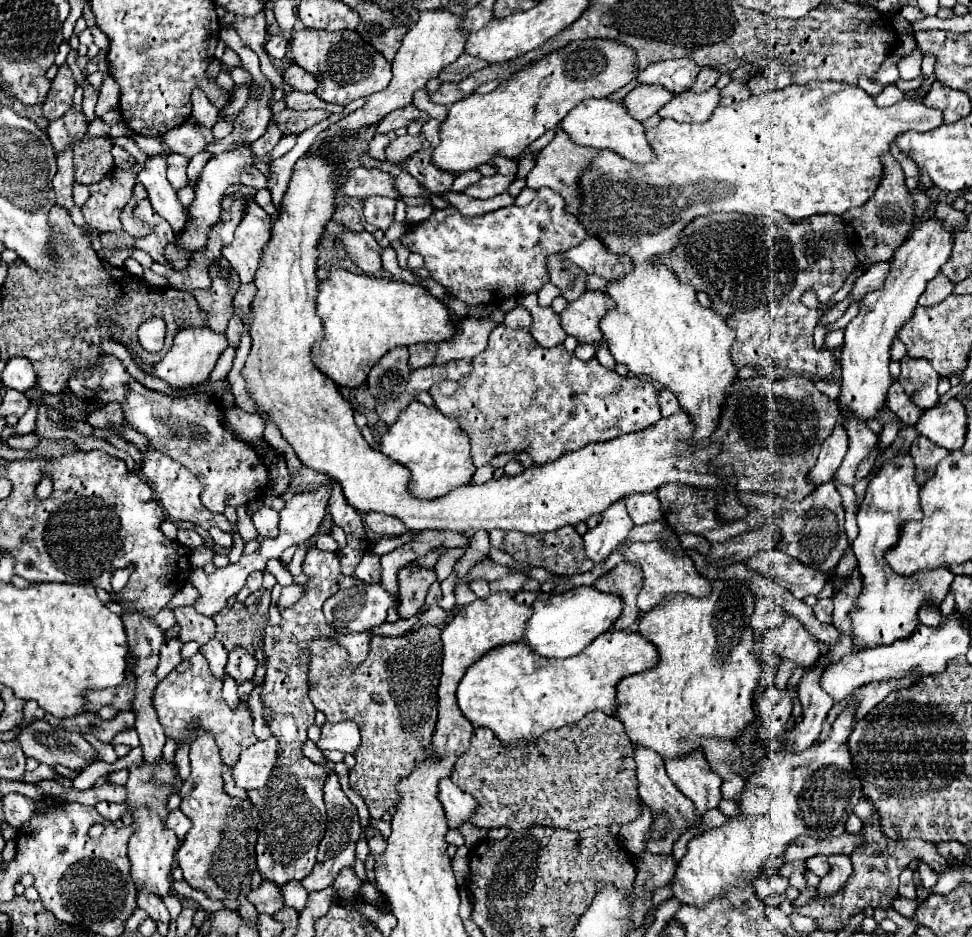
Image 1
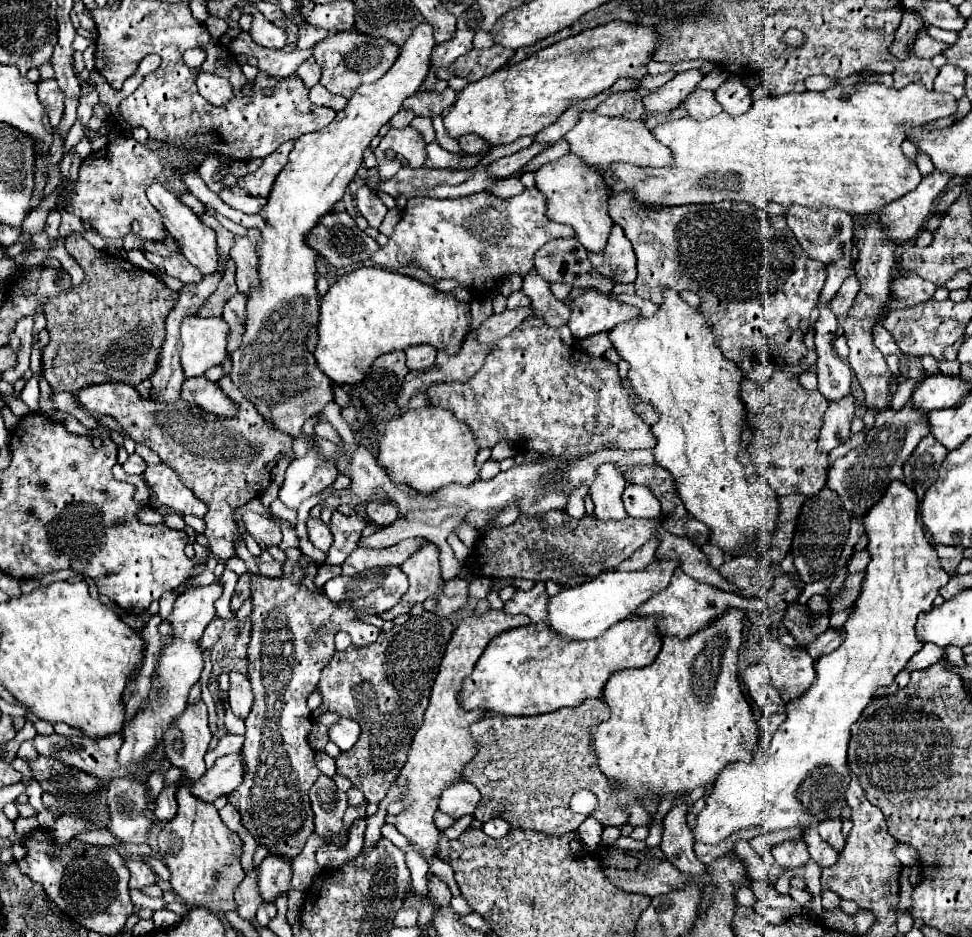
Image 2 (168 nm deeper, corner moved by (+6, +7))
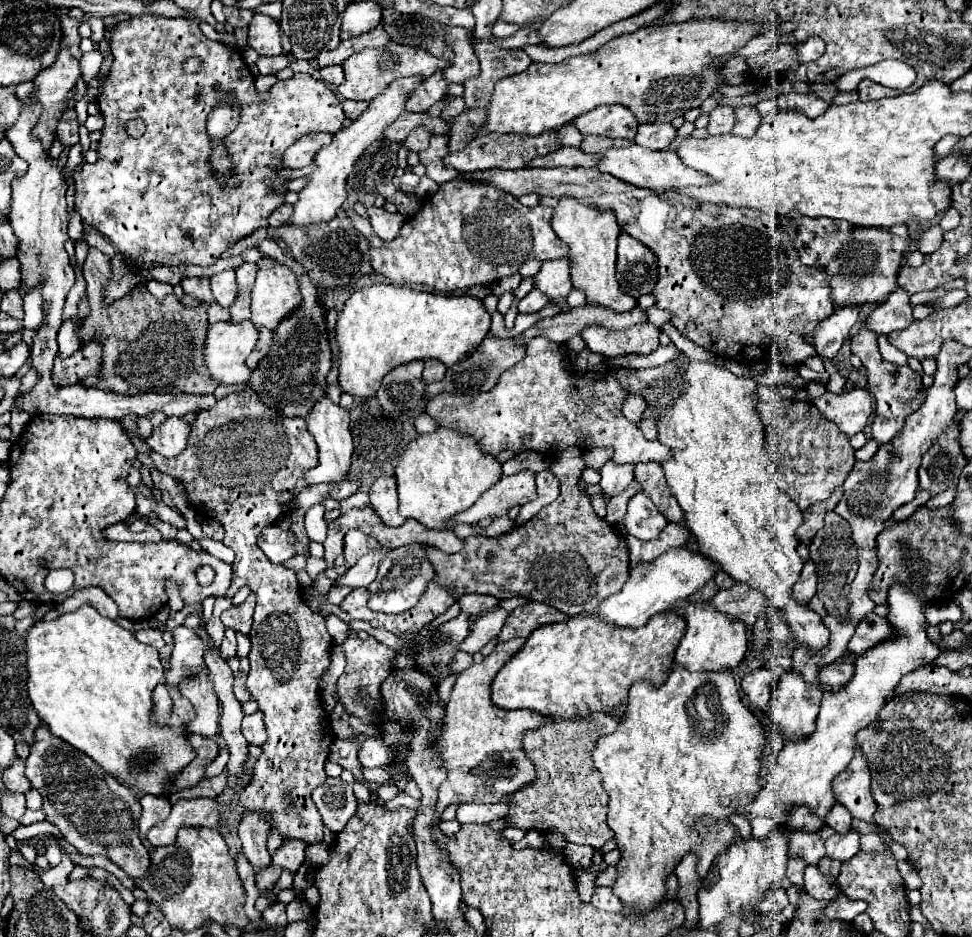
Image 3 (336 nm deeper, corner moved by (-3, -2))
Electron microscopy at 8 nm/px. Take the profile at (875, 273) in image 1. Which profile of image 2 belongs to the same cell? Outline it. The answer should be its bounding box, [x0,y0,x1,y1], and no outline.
[830,275,860,319]

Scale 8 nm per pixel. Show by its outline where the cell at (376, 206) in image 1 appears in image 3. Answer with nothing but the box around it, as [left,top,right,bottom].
[367,206,405,242]

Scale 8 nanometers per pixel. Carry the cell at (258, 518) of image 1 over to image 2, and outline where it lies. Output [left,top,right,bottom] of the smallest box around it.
[242,511,282,549]

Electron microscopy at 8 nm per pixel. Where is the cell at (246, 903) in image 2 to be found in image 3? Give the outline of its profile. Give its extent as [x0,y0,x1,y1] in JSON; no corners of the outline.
[239,810,271,868]

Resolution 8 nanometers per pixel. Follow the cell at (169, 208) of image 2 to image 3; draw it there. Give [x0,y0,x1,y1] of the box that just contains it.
[211,270,237,308]

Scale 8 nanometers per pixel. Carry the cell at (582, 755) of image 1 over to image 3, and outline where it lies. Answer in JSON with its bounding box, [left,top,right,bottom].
[507,712,619,848]

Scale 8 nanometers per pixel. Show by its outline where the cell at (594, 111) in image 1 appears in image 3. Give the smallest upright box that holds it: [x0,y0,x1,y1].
[599,144,715,192]

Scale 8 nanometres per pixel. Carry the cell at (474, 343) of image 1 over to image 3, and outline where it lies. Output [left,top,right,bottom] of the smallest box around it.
[515,290,647,344]

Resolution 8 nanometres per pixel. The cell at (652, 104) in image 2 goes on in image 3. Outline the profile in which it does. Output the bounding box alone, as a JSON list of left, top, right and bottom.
[635,124,677,150]

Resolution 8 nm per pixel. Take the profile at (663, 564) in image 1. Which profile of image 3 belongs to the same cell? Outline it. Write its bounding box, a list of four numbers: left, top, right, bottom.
[675,604,747,672]

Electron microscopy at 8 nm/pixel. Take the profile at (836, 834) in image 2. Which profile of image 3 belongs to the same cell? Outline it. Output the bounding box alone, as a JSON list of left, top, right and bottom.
[825,802,851,834]

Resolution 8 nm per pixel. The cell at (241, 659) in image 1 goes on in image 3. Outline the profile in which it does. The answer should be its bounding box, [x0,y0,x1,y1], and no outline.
[243,712,267,746]

